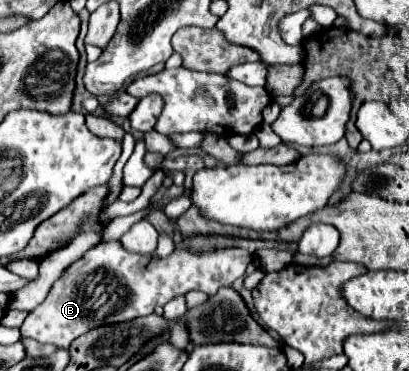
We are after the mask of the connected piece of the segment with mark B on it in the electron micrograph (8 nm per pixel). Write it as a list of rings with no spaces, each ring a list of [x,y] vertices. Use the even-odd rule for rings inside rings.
[[[101,241],[63,271],[63,275],[49,289],[45,301],[27,315],[19,331],[23,337],[31,337],[39,343],[69,347],[77,337],[95,327],[125,323],[137,317],[151,315],[157,305],[165,305],[173,297],[185,295],[193,289],[215,295],[219,287],[233,285],[235,279],[245,275],[245,263],[251,263],[251,255],[239,247],[213,249],[203,253],[175,249],[167,259],[159,259],[155,253],[129,253],[119,241]],[[109,285],[117,285],[115,291],[119,297],[119,309],[101,319],[97,317],[97,311],[99,305],[105,301],[103,295],[111,291]]]

